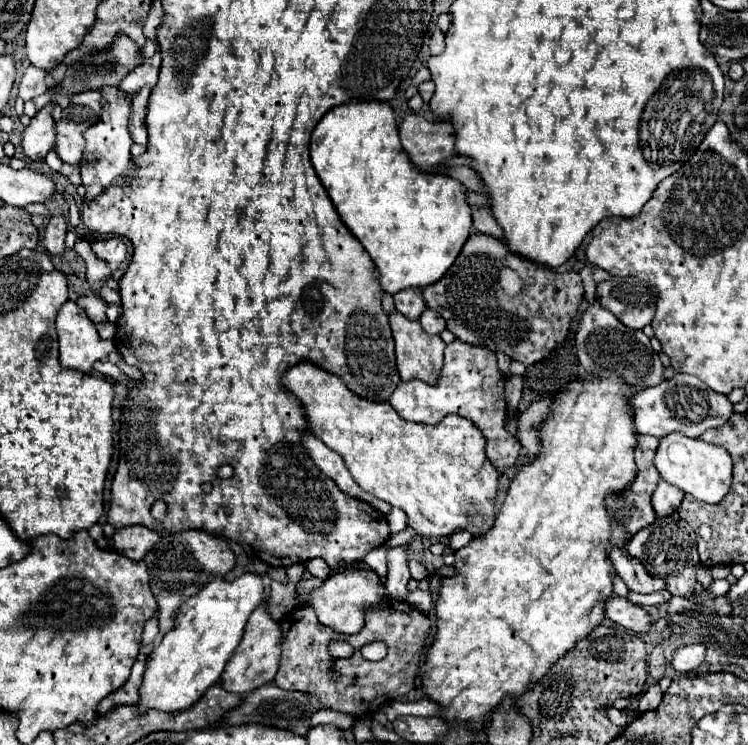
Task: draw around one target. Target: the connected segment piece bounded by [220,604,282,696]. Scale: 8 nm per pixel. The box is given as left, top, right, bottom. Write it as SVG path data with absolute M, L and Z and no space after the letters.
M258 606L252 614L250 620L244 628L244 638L242 644L238 644L238 648L234 650L234 656L228 660L224 672L222 672L222 688L226 688L226 692L234 692L240 696L250 694L252 690L260 688L262 684L268 684L274 680L278 664L280 664L280 648L282 648L282 632L280 632L280 624L274 622L266 610L266 606Z

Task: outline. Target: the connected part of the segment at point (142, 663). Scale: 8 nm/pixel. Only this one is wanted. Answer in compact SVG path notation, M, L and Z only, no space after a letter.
M142 646L140 650L140 656L138 656L138 662L134 664L132 668L132 674L128 678L128 682L116 690L114 694L110 694L106 700L100 702L100 716L106 716L108 712L112 712L116 706L124 706L124 704L134 704L134 700L138 700L138 688L140 688L140 682L142 682L142 674L144 674L144 668L146 668L146 656L150 654L150 646Z

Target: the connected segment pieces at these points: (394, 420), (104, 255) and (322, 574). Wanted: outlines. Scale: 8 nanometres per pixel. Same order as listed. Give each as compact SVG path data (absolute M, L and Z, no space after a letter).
M300 362L290 368L284 374L282 384L302 402L314 436L344 458L350 474L366 492L404 510L408 528L414 528L420 536L428 538L446 538L460 530L468 530L472 536L482 536L492 528L498 470L486 460L486 440L470 420L450 414L436 426L406 422L388 402L370 402L354 396L340 376L324 372L310 362Z
M108 238L108 240L94 242L92 250L94 250L94 254L100 260L108 262L112 270L116 270L124 262L124 258L126 258L126 244L120 242L118 238Z
M312 558L312 560L308 560L304 566L306 566L306 570L308 570L314 578L326 580L326 578L330 576L330 568L328 568L328 564L326 564L324 560L320 560L320 558Z

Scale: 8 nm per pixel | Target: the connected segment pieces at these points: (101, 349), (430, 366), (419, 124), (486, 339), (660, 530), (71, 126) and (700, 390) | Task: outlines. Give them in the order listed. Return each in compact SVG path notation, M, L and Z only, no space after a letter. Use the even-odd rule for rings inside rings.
M68 300L58 316L56 330L60 342L60 364L64 368L90 372L96 360L102 360L110 352L116 350L112 340L102 340L96 332L94 322L86 316L86 312L72 300Z
M400 312L390 314L390 326L392 326L394 342L396 342L396 364L398 364L400 378L402 380L418 378L418 380L434 386L438 382L440 370L442 370L442 354L444 354L444 348L446 348L442 338L426 334L418 322L408 320Z
M408 114L400 128L400 140L410 162L418 168L432 166L454 156L454 128L450 122L428 122L420 114Z
M474 232L450 266L450 272L430 288L424 288L422 296L426 306L446 320L446 328L458 340L490 348L492 352L504 352L512 360L528 366L540 362L564 342L570 322L582 304L584 288L576 272L556 274L550 268L510 254L502 240ZM502 266L518 274L518 294L504 294L500 280Z
M656 518L654 524L638 530L630 544L628 544L628 554L640 560L640 564L646 568L646 572L654 578L662 578L672 596L682 596L688 600L696 602L694 594L694 584L696 584L696 570L700 566L700 558L696 552L696 532L692 530L690 524L684 520L674 520L674 518Z
M100 92L76 94L64 108L64 118L56 122L56 144L58 158L66 164L78 164L84 150L84 130L90 128L100 116Z
M676 374L652 388L640 390L632 396L636 414L636 428L642 434L664 438L672 432L680 432L688 438L700 438L704 430L722 426L732 416L732 404L724 394L714 392L702 380L690 374Z

